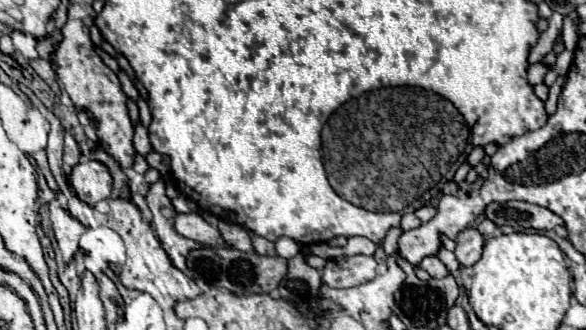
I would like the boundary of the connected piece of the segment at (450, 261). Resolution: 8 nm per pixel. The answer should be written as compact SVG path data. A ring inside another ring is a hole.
M440 249L440 251L438 251L438 259L444 263L444 267L446 267L450 273L454 273L454 271L460 269L460 263L458 263L456 255L454 255L452 251L448 251L448 249Z

